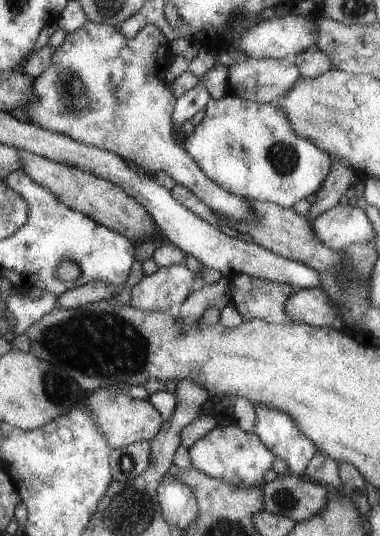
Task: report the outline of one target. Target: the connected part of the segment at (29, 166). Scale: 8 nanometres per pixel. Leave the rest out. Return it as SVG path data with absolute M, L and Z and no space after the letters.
M18 150L18 155L22 162L21 171L37 184L50 190L65 206L82 212L97 224L120 232L133 244L154 240L153 236L158 231L151 215L136 198L129 196L116 184L74 166L64 165L24 150Z

